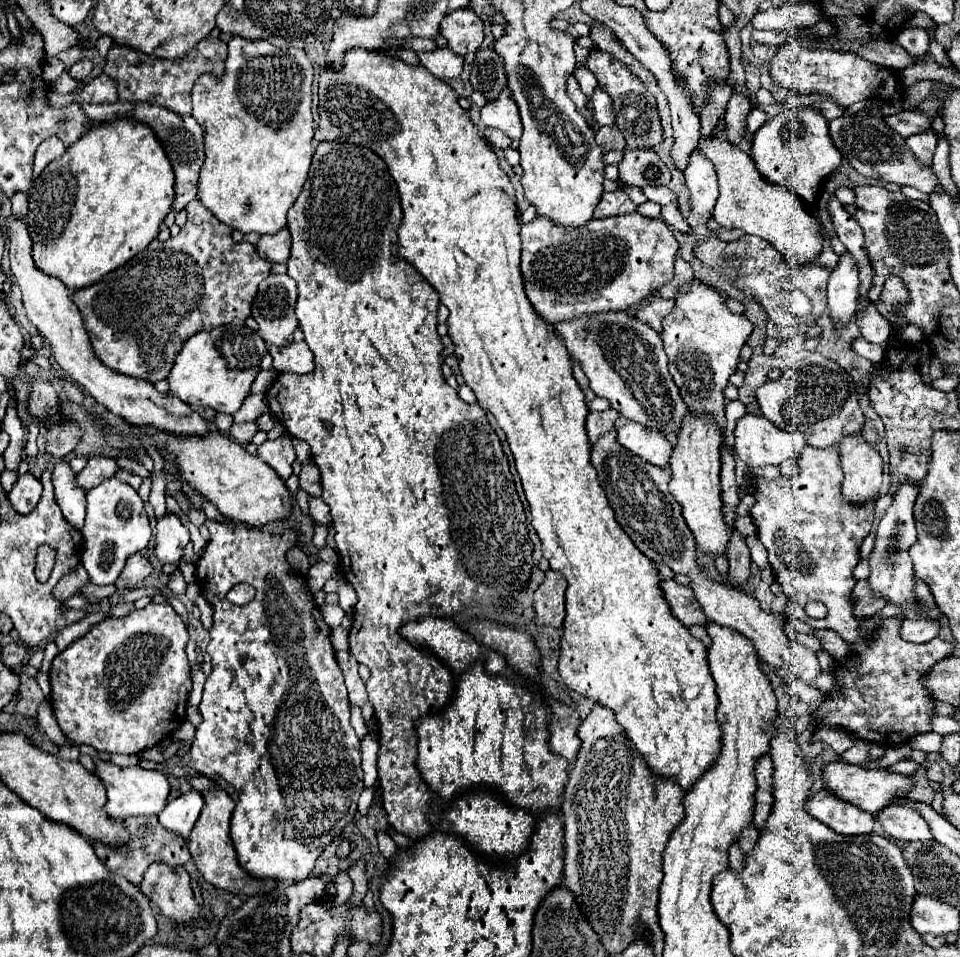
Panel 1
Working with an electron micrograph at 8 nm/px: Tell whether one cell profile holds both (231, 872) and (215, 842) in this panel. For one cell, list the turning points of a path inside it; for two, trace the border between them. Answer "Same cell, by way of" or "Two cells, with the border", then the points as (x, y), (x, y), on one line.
Same cell, by way of (230, 857)

